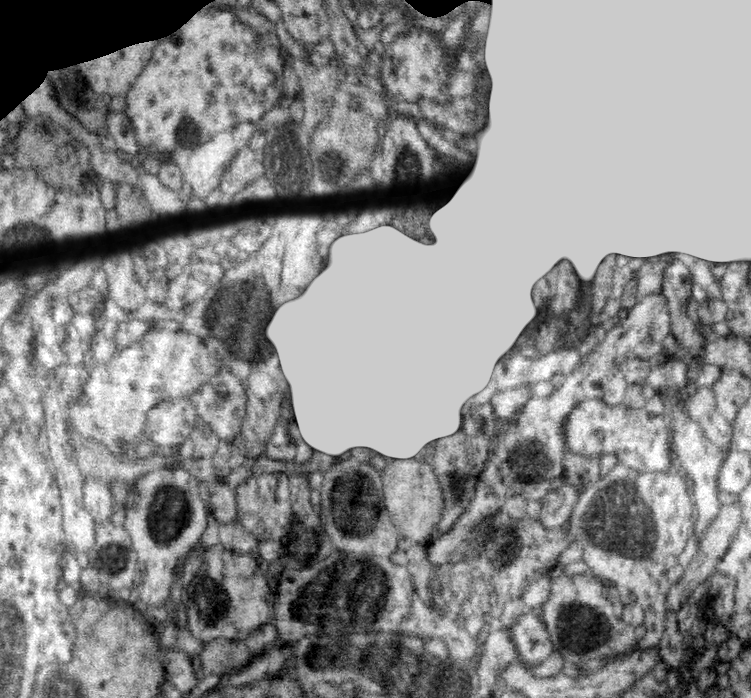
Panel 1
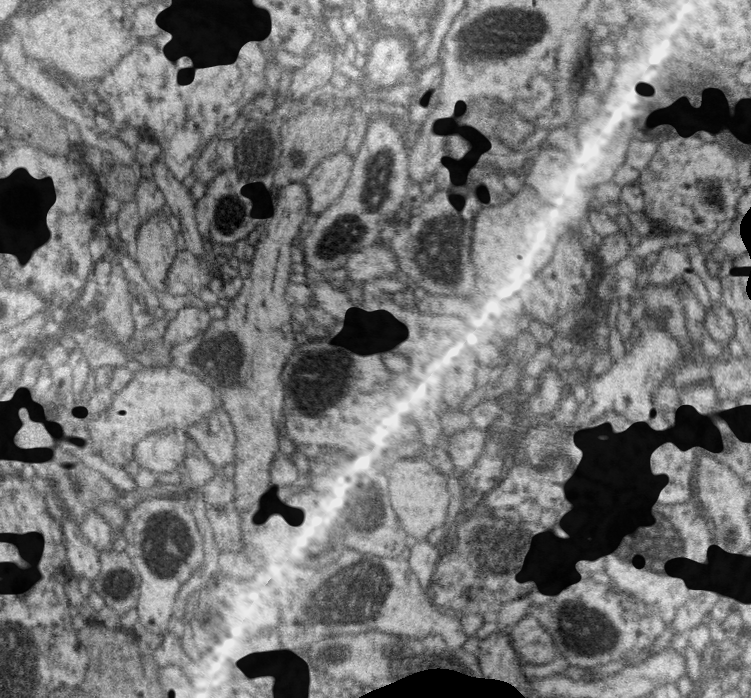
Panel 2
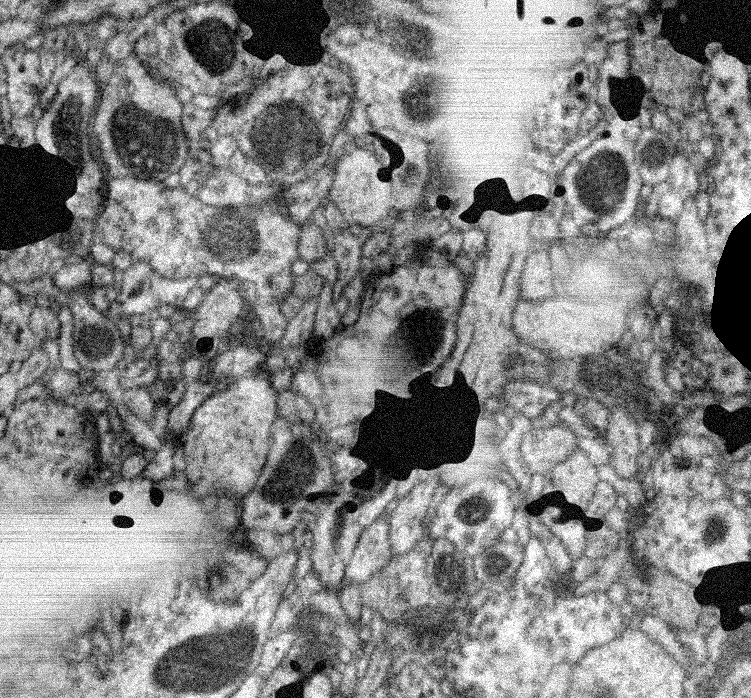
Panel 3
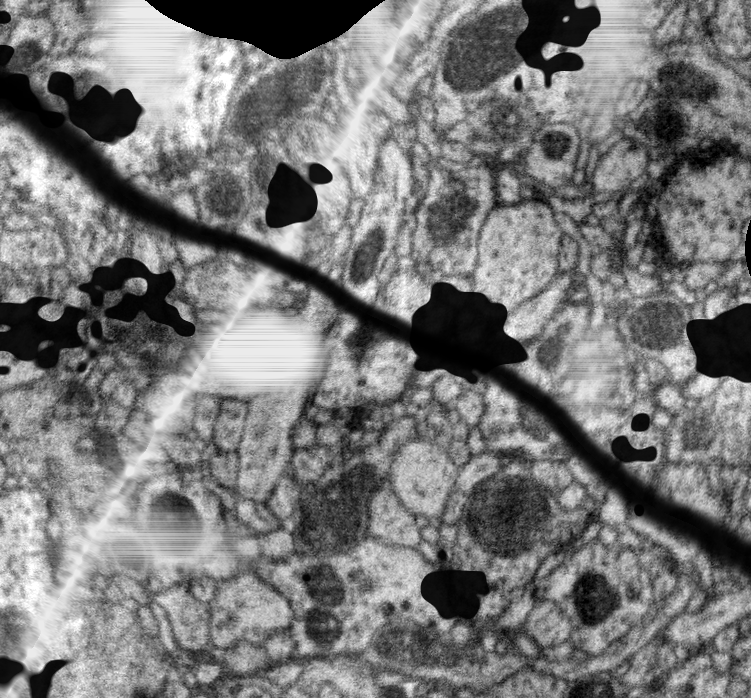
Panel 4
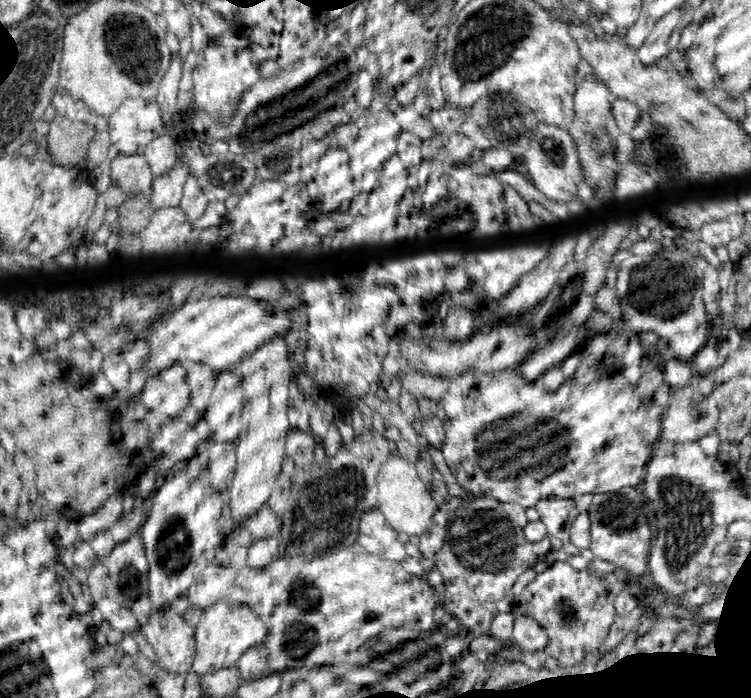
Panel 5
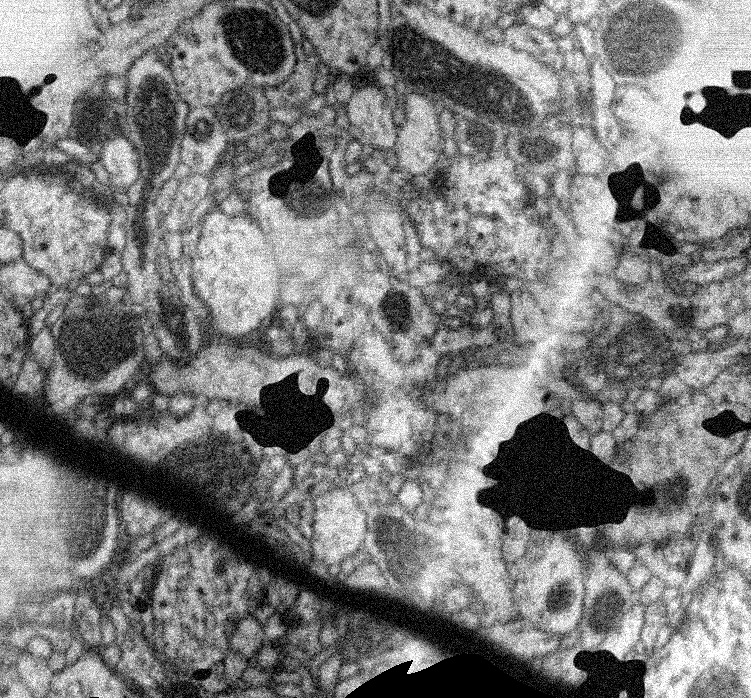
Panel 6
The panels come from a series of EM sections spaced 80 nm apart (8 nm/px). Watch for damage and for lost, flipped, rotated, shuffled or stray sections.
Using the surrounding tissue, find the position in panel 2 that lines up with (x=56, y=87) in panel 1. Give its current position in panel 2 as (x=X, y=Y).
(x=37, y=61)

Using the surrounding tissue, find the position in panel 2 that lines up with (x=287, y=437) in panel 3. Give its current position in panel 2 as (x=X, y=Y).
(x=453, y=278)

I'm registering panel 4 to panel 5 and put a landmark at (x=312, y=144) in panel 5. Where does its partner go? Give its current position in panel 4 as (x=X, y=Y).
(x=302, y=153)

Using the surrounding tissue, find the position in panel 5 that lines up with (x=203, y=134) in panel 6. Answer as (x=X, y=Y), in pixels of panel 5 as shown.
(x=546, y=151)

